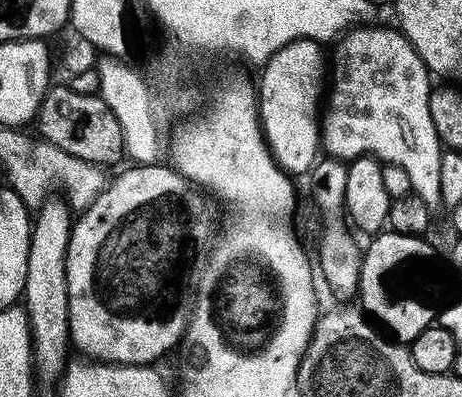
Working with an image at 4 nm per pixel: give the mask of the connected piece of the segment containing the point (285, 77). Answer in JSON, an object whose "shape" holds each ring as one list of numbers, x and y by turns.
{"shape":[[296,39,274,53,265,64,259,82,259,114,265,132,265,141,281,170,298,177,317,159,321,141,319,108,323,103,323,88,327,83,327,55,321,52,322,44,316,39]]}

